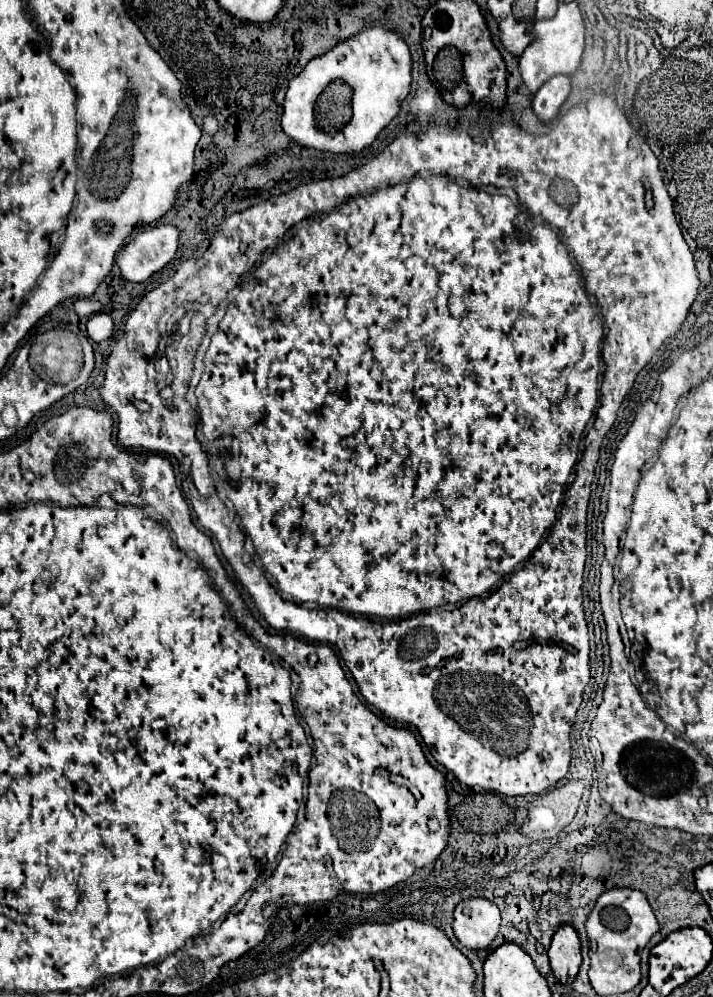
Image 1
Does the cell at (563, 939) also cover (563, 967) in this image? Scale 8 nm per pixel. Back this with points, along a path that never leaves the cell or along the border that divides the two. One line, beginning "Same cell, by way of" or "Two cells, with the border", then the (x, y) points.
Same cell, by way of (566, 959)

